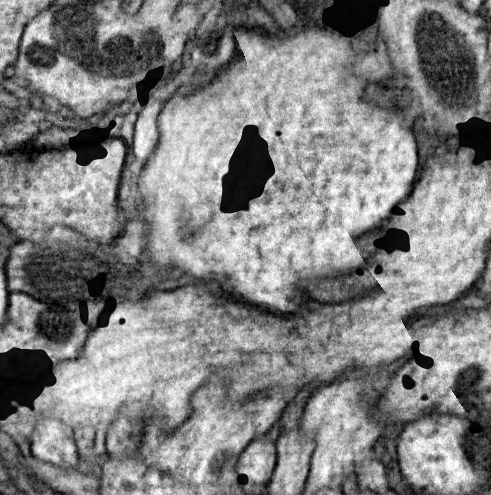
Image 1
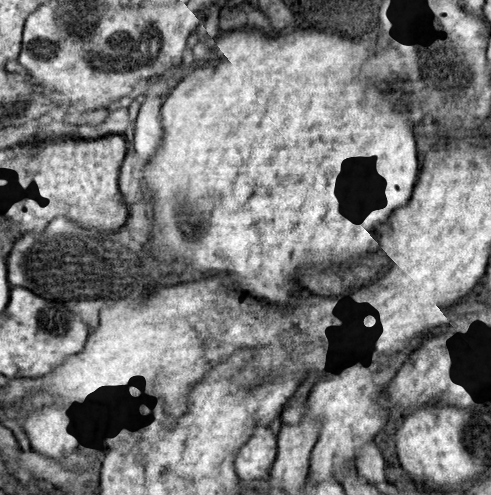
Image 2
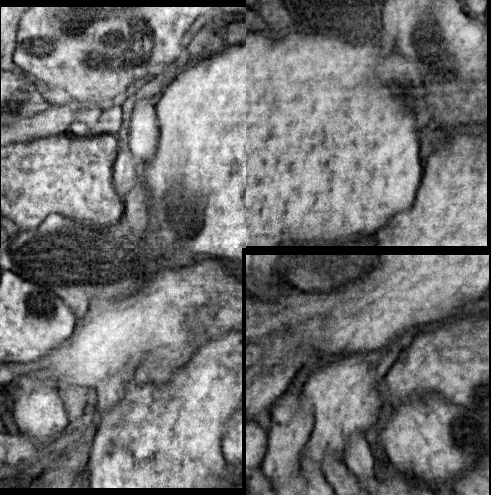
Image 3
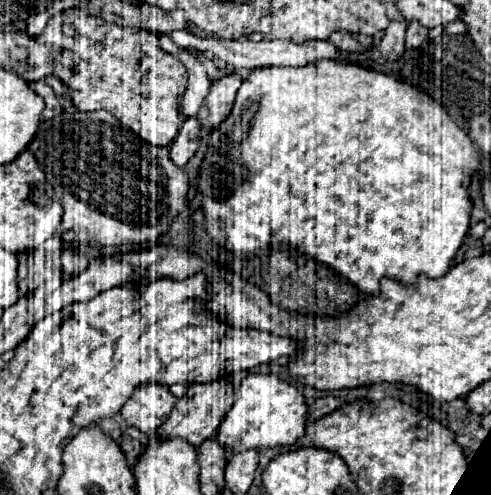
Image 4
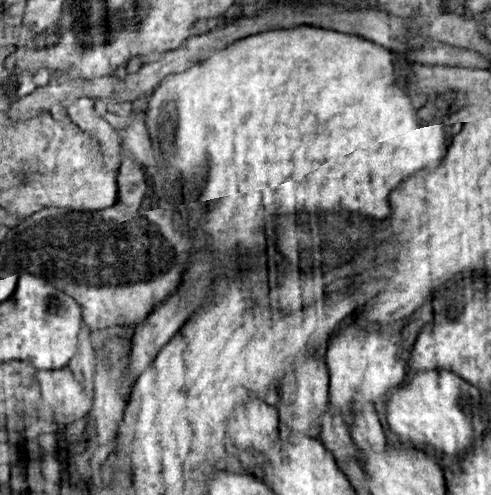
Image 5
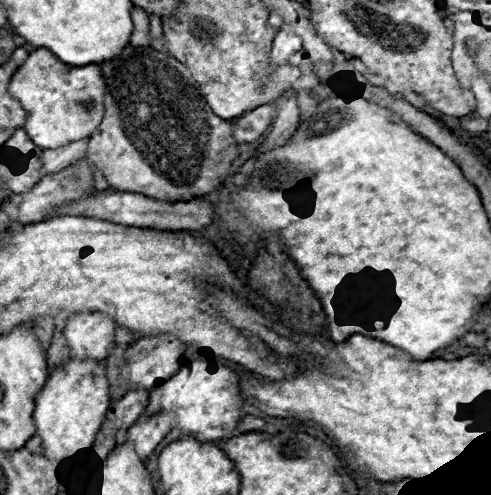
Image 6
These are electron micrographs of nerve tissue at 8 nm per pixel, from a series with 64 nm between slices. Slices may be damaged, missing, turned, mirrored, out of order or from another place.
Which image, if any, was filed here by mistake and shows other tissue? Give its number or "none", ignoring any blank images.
none

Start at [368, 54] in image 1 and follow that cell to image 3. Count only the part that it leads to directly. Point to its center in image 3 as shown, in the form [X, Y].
[396, 70]

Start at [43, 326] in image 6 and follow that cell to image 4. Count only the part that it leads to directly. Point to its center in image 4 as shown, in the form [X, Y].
[111, 428]

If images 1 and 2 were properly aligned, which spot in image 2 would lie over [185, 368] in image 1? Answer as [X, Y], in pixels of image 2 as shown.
[186, 363]

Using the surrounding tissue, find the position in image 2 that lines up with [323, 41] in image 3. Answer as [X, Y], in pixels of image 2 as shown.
[320, 35]

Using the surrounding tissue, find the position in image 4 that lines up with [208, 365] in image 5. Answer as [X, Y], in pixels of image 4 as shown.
[140, 326]

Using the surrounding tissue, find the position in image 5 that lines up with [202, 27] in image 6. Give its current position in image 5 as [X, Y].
[23, 173]

